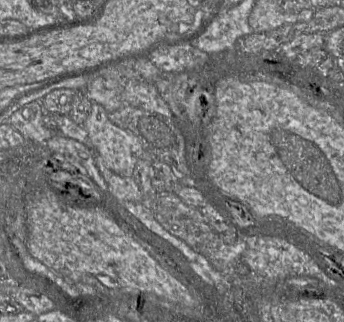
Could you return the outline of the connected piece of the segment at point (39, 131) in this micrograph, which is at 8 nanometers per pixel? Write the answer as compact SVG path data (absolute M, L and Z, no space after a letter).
M37 100L15 111L8 119L8 123L26 140L36 144L30 146L46 146L46 141L55 134L45 127L43 123L44 114L42 100Z

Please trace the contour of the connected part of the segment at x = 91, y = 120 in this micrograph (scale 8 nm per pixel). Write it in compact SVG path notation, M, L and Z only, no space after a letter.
M92 103L84 127L105 166L117 175L132 177L144 152L142 142L130 131L113 124L107 111L98 103Z

